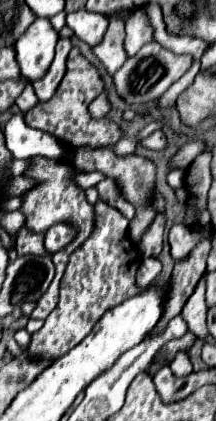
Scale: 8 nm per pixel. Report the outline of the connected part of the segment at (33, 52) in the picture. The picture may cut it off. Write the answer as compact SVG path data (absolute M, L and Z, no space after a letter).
M36 19L16 41L16 59L28 81L38 81L46 75L54 59L56 41L58 31L50 25L50 19Z

